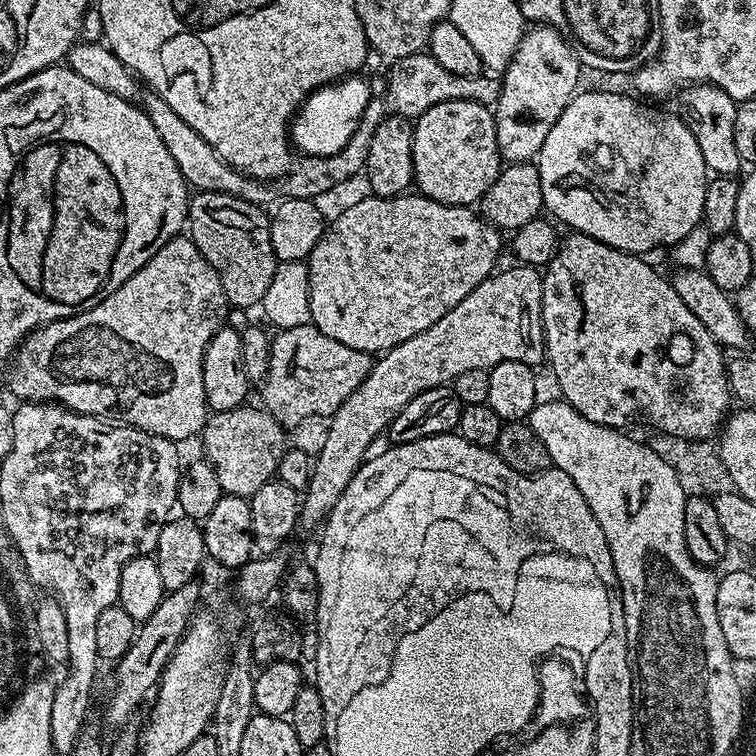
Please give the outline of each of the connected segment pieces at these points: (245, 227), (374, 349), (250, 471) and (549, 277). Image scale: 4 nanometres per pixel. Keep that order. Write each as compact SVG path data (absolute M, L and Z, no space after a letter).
M196 192L188 201L187 235L218 274L222 290L233 308L252 310L255 304L257 307L274 278L278 261L270 242L271 225L269 213L261 205L230 194Z
M368 194L365 200L350 205L333 224L331 221L325 227L318 246L314 246L314 250L308 255L306 263L310 278L311 323L315 324L318 330L322 330L322 334L326 334L326 338L334 338L334 342L342 342L342 346L350 346L359 352L383 354L389 348L406 342L406 338L414 338L414 334L422 334L422 330L434 326L434 322L438 322L438 318L442 318L447 312L454 310L454 306L458 306L458 302L462 302L462 298L466 298L466 294L473 292L487 276L493 275L494 269L497 267L497 265L495 266L496 259L500 256L500 236L502 237L501 229L495 228L489 220L480 215L479 211L462 204L434 202L429 196L419 194L403 196Z
M248 407L212 412L204 423L202 433L203 459L215 466L222 490L229 496L245 498L252 497L258 490L262 490L262 486L266 486L268 480L275 477L278 462L282 462L282 454L286 447L284 425L279 424L263 407Z
M575 230L567 234L569 236L565 235L561 239L554 258L546 265L546 271L542 276L544 282L542 290L544 350L547 367L552 367L552 376L556 379L557 386L560 387L559 395L567 400L570 406L574 406L578 414L582 414L590 422L598 422L607 428L624 430L629 427L628 420L633 420L636 424L653 424L652 428L657 433L677 436L682 440L711 441L721 431L722 421L729 415L734 404L733 394L728 388L726 356L723 356L725 353L722 351L722 345L712 337L710 330L706 330L706 326L702 326L702 322L698 322L698 318L694 318L694 314L685 306L682 298L678 298L676 287L671 279L667 275L664 277L662 273L655 272L644 261L647 259L630 252L623 252L614 246L606 246Z

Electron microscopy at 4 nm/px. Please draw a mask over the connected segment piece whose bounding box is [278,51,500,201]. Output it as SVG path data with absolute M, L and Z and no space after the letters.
M427 51L415 52L401 60L391 61L388 72L388 85L384 88L384 104L379 98L373 98L366 106L353 137L346 142L340 153L332 156L301 155L279 181L280 196L289 200L315 201L316 196L324 196L335 190L339 184L347 182L351 176L365 171L370 150L370 138L374 138L374 130L380 125L385 113L393 116L415 118L426 114L430 106L438 106L438 102L454 102L455 100L473 100L479 104L495 105L500 97L500 80L492 74L481 74L470 78L467 74L453 74L434 62Z

